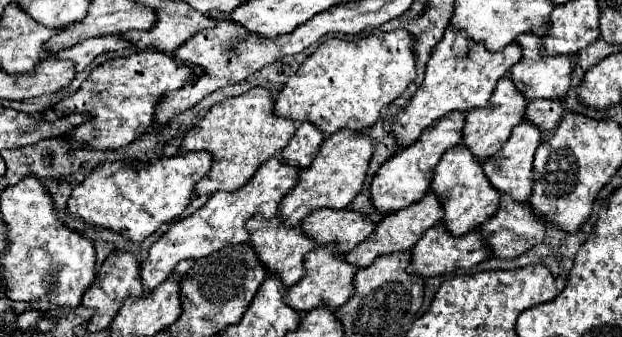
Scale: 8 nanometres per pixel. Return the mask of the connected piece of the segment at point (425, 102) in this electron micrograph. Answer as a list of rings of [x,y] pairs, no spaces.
[[[447,27],[443,39],[433,49],[433,53],[427,61],[425,79],[423,79],[421,87],[411,97],[409,105],[403,107],[403,111],[397,111],[395,119],[391,121],[391,131],[397,141],[397,147],[401,147],[401,149],[409,147],[411,143],[415,143],[419,139],[419,135],[433,121],[441,119],[443,115],[447,115],[451,111],[467,113],[471,109],[485,107],[485,103],[489,103],[489,97],[493,95],[493,87],[509,71],[509,67],[513,67],[513,63],[517,63],[517,59],[521,59],[521,47],[517,47],[517,43],[511,43],[503,51],[489,53],[479,43],[465,39],[465,35],[461,35],[461,31],[453,31],[451,27]]]

